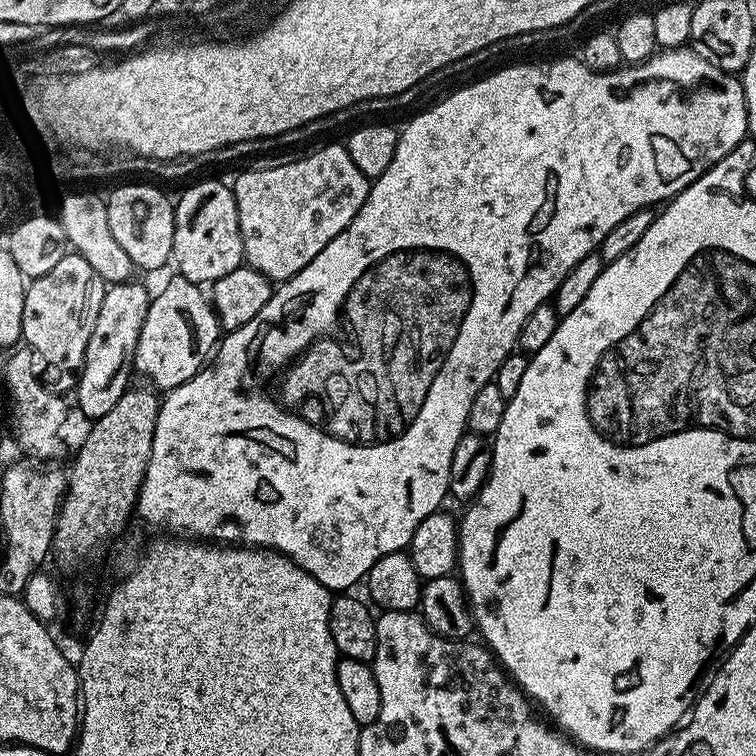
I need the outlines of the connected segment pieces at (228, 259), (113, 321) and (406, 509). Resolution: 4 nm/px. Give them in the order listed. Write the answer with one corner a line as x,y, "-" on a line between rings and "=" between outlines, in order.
200,180
192,184
174,204
174,246
171,263
176,264
175,271
190,282
201,286
211,285
213,280
230,274
230,270
241,267
245,263
242,230
238,220
236,194
220,180
=
137,282
113,284
102,298
102,310
98,310
98,322
94,322
94,334
86,346
86,358
76,380
76,404
89,421
102,418
122,398
130,386
128,375
134,372
134,357
138,338
142,334
142,322
146,322
146,310
150,292
=
685,46
665,48
638,65
621,66
612,72
590,70
579,58
548,60
545,64
512,64
509,68
500,68
497,72
492,72
489,76
484,76
481,80
476,80
473,84
468,84
465,88
450,93
445,100
438,101
433,108
418,113
405,128
399,129
399,133
398,146
394,150
394,158
390,158
390,166
386,166
386,170
382,170
382,174
371,181
366,202
362,210
354,214
350,226
346,226
346,230
342,230
342,234
338,234
338,238
334,238
334,242
330,242
326,250
322,250
322,254
318,254
318,258
310,262
310,266
298,270
298,274
283,281
273,291
270,302
266,302
261,312
255,318
250,318
246,326
227,333
219,341
211,363
201,368
198,374
194,374
194,378
182,382
182,386
171,389
161,399
158,418
154,426
154,446
150,450
148,475
144,478
140,496
136,500
138,516
156,528
165,528
168,531
165,533
195,538
200,542
219,542
224,546
266,548
279,552
282,556
289,556
299,568
309,572
318,582
322,582
322,586
326,586
336,594
355,589
352,587
359,580
361,583
367,577
368,571
374,566
374,562
378,562
378,558
386,558
386,554
405,551
411,539
414,538
414,532
418,530
419,524
441,507
440,503
443,502
444,496
449,495
450,462
454,458
454,446
458,446
458,442
464,437
467,429
470,406
474,406
474,398
478,395
478,390
482,390
482,386
495,381
498,366
502,366
504,359
517,347
520,331
526,318
530,318
530,314
534,314
538,306
549,303
555,297
558,286
562,286
566,274
570,274
570,270
574,270
574,266
578,266
582,258
597,251
600,243
606,238
606,234
610,234
610,230
614,230
618,222
623,222
625,218
630,218
630,214
643,208
663,205
682,190
689,188
700,175
710,171
722,158
726,158
726,154
737,151
741,147
739,144
743,142
744,136
749,135
749,130
748,111
741,77
723,72
720,68
714,67
709,60
702,59
695,47

